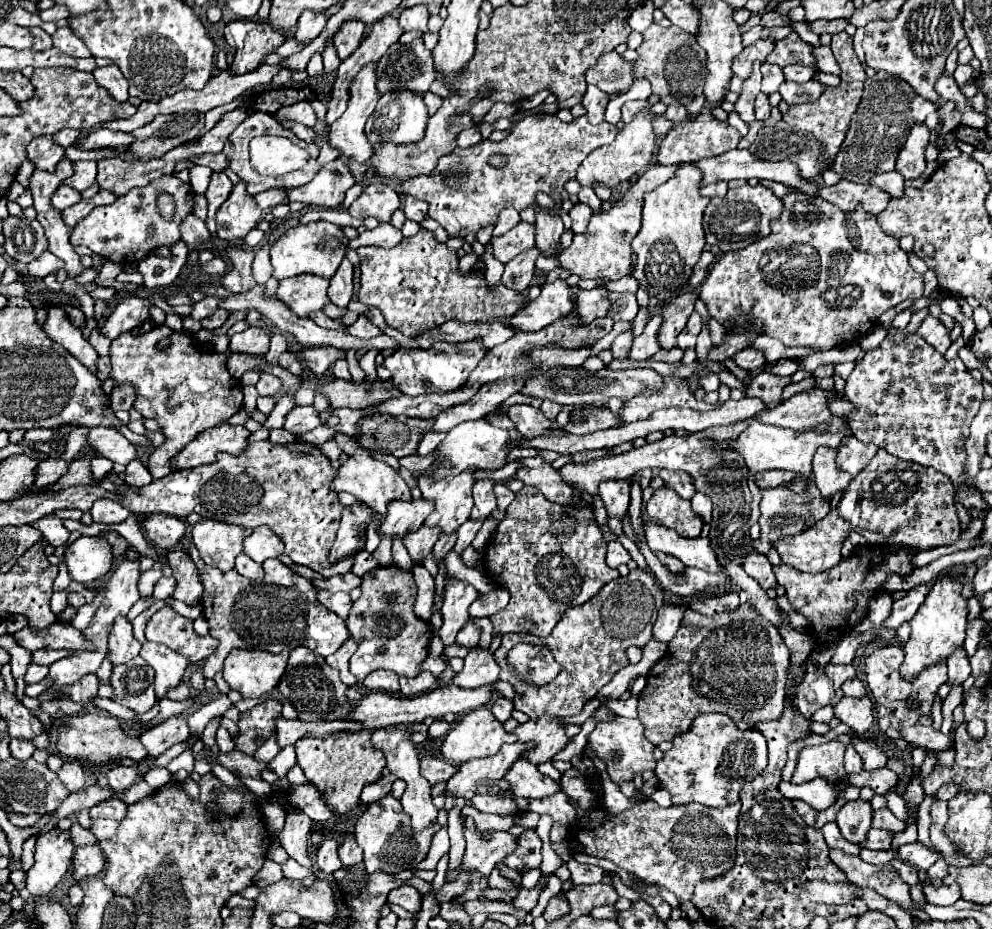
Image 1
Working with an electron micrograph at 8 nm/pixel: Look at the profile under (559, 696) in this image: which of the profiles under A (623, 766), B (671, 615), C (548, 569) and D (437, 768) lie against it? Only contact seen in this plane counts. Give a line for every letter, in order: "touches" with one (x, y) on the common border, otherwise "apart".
A: apart
B: touches (655, 619)
C: touches (562, 614)
D: apart

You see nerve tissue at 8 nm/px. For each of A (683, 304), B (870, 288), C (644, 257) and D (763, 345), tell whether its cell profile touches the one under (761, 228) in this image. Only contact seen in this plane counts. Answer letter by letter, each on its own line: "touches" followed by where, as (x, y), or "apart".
A: apart
B: touches (769, 225)
C: touches (702, 222)
D: apart

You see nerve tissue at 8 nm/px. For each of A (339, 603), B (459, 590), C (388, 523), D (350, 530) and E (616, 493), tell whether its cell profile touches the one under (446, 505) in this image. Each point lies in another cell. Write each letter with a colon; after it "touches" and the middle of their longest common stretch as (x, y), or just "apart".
A: apart
B: apart
C: touches (431, 511)
D: apart
E: apart

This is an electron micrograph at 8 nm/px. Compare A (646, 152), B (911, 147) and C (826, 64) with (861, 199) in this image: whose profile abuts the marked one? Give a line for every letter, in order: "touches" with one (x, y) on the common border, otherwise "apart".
A: apart
B: apart
C: apart

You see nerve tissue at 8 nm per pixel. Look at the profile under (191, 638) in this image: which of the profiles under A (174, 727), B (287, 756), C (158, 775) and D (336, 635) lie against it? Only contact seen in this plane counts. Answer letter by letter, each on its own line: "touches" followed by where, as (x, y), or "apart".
A: apart
B: apart
C: apart
D: touches (214, 650)

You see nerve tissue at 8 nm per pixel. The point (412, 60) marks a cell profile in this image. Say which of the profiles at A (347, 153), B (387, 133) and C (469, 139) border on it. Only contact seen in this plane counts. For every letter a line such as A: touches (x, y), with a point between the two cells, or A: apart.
A: touches (376, 81)
B: touches (403, 88)
C: apart

